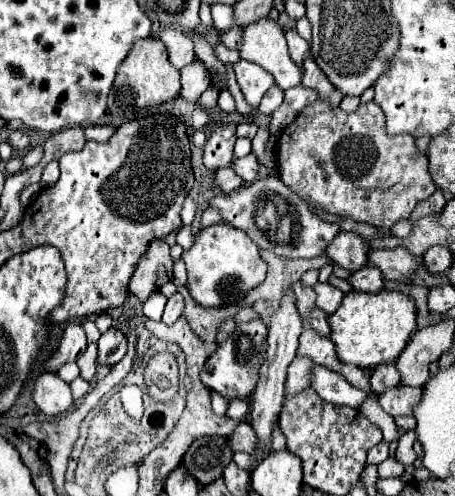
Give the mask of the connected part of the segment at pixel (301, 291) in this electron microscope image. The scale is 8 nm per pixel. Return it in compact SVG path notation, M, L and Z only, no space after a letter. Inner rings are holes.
M302 282L292 284L292 290L294 290L294 294L296 294L298 312L304 316L310 308L314 308L314 304L316 304L316 292L312 290L312 286L306 286L306 284L302 284Z

